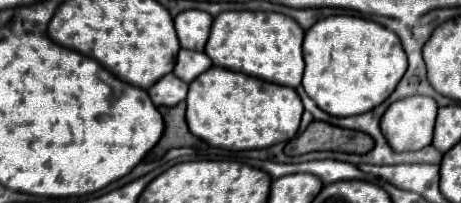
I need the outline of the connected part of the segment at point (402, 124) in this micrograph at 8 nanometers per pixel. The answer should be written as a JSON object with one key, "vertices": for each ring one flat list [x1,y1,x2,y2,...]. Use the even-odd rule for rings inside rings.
{"vertices":[[407,97,391,103,381,117,381,131,395,151,419,151,431,145,437,103,429,97]]}

